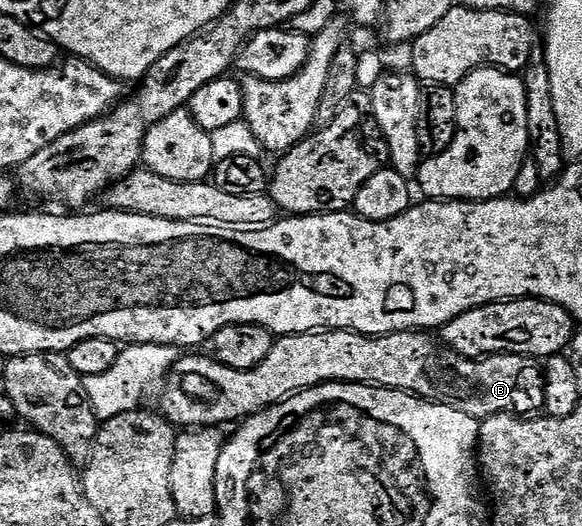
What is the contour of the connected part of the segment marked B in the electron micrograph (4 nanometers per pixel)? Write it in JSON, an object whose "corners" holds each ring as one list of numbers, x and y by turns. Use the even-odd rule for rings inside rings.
{"corners":[[320,329,309,335,284,335,276,338,273,349,269,349,269,357,265,357,265,361,261,361,261,365,257,365,248,371,238,371,237,369,229,369,225,365,221,365,214,357,208,357,206,354,195,355,199,353,187,353,171,366,171,372,167,374,165,380,165,388,167,392,163,395,163,409,161,415,170,424,179,429,198,429,201,427,218,428,219,423,231,423,248,419,251,415,256,415,258,411,264,411,266,407,271,407,274,403,280,403,281,400,287,399,290,395,296,395,298,391,305,391,308,387,317,387,321,383,365,383,372,387,389,387,393,391,405,391,412,395,418,395,420,399,427,399,431,403,440,403,441,405,449,405,453,409,457,409,461,413,469,413,477,420,488,419,490,415,513,415,516,417,531,417,536,413,543,411,543,402,545,401,545,385,543,384,543,369,536,360,529,355,488,355,482,359,470,359,464,355,459,355,456,351,452,351,446,345,440,345,431,333,424,333,422,330,398,331,392,335,360,335,358,331,333,331,330,329]]}

